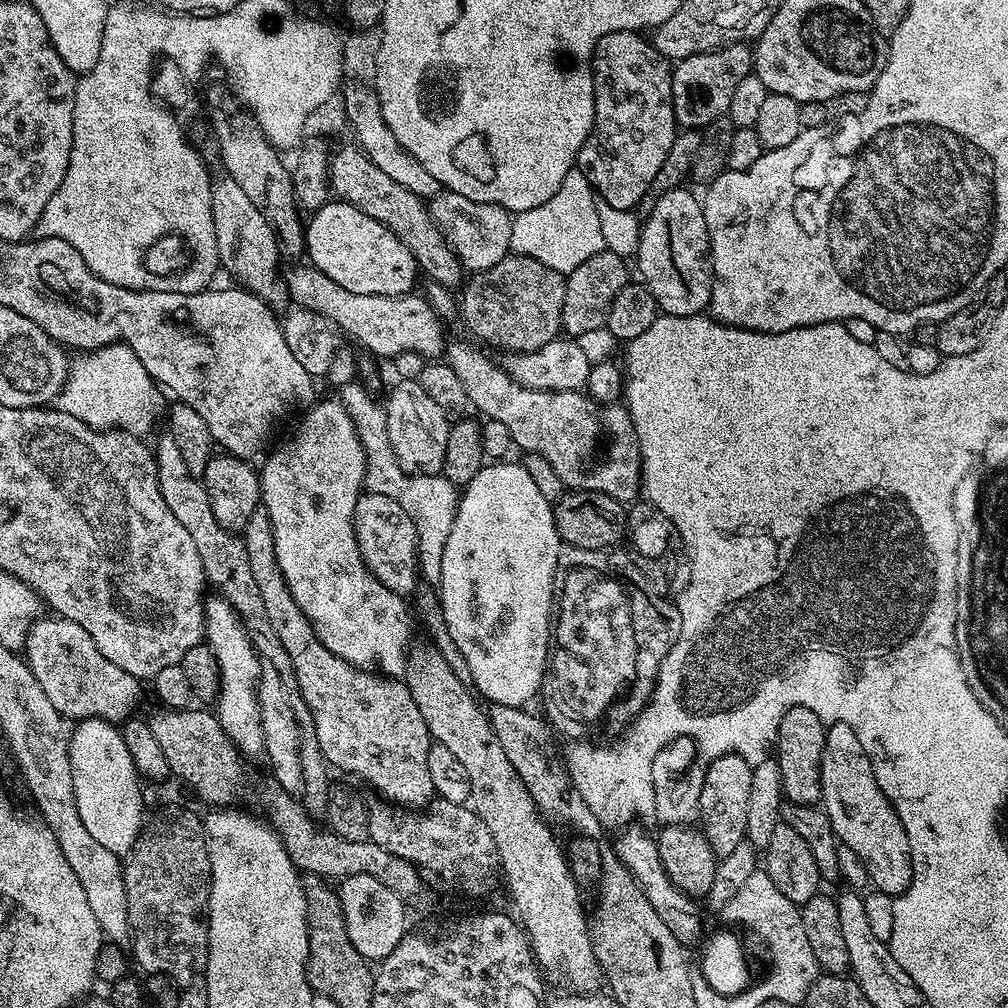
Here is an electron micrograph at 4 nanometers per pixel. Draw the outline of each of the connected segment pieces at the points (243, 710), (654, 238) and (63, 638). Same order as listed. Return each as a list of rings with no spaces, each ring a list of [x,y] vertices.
[[[219,594],[204,601],[204,634],[209,650],[213,652],[220,671],[220,692],[214,701],[214,715],[228,735],[232,745],[245,757],[264,752],[264,730],[260,721],[260,707],[256,697],[256,684],[260,680],[261,657],[257,656],[236,611]]]
[[[687,187],[670,189],[662,194],[650,214],[643,217],[640,241],[634,263],[640,267],[639,279],[654,294],[656,307],[670,316],[698,316],[712,302],[712,257],[710,255],[710,225],[704,217],[704,206],[699,195],[687,192]]]
[[[59,614],[49,617],[49,620],[41,618],[33,623],[22,655],[54,710],[72,722],[107,720],[109,724],[119,725],[129,719],[140,704],[141,681],[138,677],[126,674],[122,666],[114,666],[114,662],[94,646],[94,638],[90,638],[78,622]]]

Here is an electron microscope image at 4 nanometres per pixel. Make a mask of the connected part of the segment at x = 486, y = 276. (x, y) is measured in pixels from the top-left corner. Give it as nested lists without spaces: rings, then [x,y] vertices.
[[[509,254],[502,258],[502,262],[487,268],[485,272],[475,273],[471,279],[469,284],[467,281],[463,285],[464,301],[462,299],[459,301],[458,312],[459,315],[464,315],[465,326],[474,335],[481,336],[482,339],[489,340],[500,348],[508,348],[504,350],[512,354],[533,352],[561,335],[562,298],[566,298],[565,273],[550,270],[550,266],[529,256]]]

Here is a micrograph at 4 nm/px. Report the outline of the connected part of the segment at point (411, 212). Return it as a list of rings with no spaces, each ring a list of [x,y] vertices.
[[[359,147],[340,148],[331,153],[328,165],[330,188],[345,204],[362,210],[362,214],[370,214],[382,226],[386,226],[414,254],[417,269],[429,277],[431,283],[440,284],[443,288],[456,290],[461,287],[460,272],[462,265],[448,245],[448,239],[440,233],[440,228],[428,212],[428,204],[418,194],[410,194],[406,186],[394,182],[385,172],[378,170],[374,162],[368,160],[368,155]]]

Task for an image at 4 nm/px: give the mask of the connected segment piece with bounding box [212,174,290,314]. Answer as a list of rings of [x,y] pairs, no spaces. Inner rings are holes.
[[[227,174],[221,175],[221,180],[217,179],[212,185],[212,217],[220,268],[228,271],[239,287],[262,298],[262,302],[269,304],[273,312],[283,313],[289,307],[290,297],[280,268],[282,257],[274,233],[266,219],[262,218],[261,211]]]

